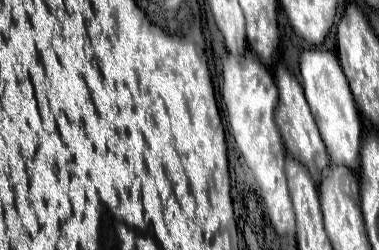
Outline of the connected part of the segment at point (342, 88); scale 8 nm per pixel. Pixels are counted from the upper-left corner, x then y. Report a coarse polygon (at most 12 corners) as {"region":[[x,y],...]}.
{"region":[[302,52],[330,160],[358,172],[362,124],[332,52]]}

